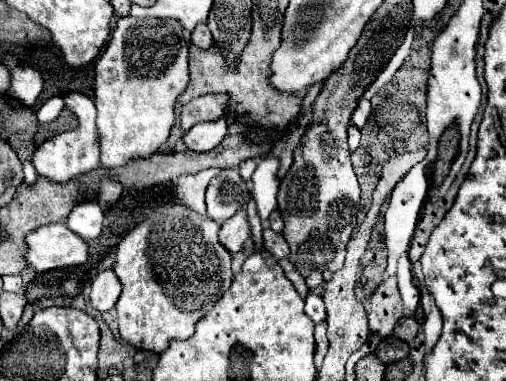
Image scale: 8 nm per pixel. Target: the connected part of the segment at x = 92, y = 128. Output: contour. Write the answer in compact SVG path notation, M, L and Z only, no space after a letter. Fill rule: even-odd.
M74 91L74 93L68 93L64 97L64 103L77 117L78 127L74 131L60 133L60 135L52 137L50 141L42 143L32 157L32 163L38 171L38 175L44 175L44 177L48 177L50 181L56 181L56 183L70 181L70 179L74 179L82 173L88 173L90 169L96 169L100 165L100 147L98 147L98 137L96 137L96 107L94 107L94 101L88 99L86 95Z

